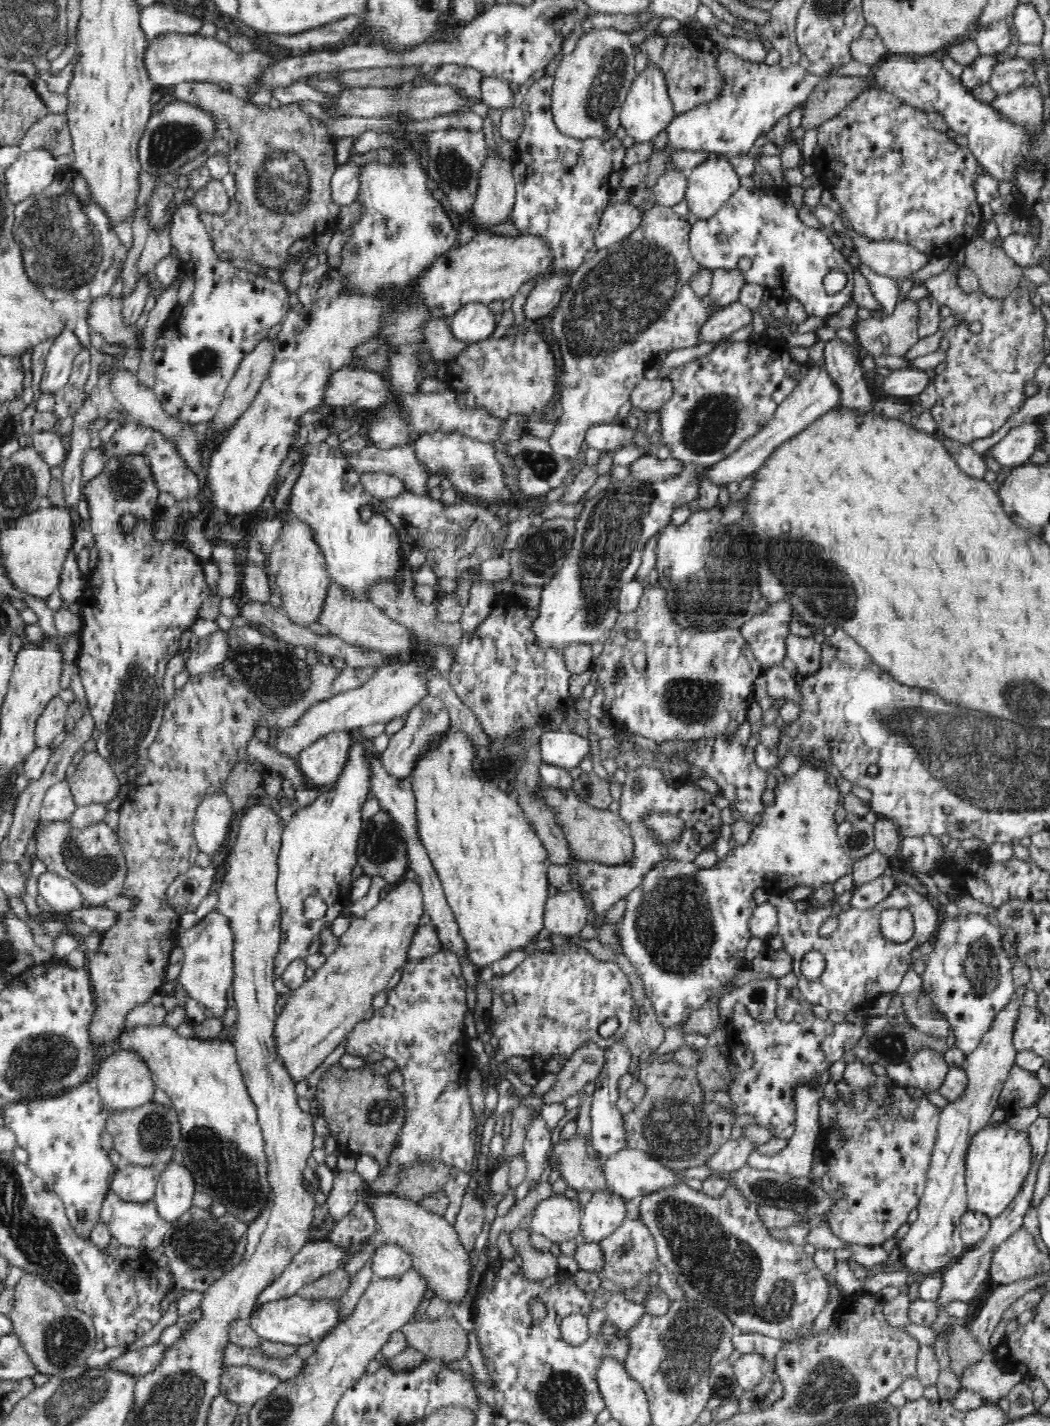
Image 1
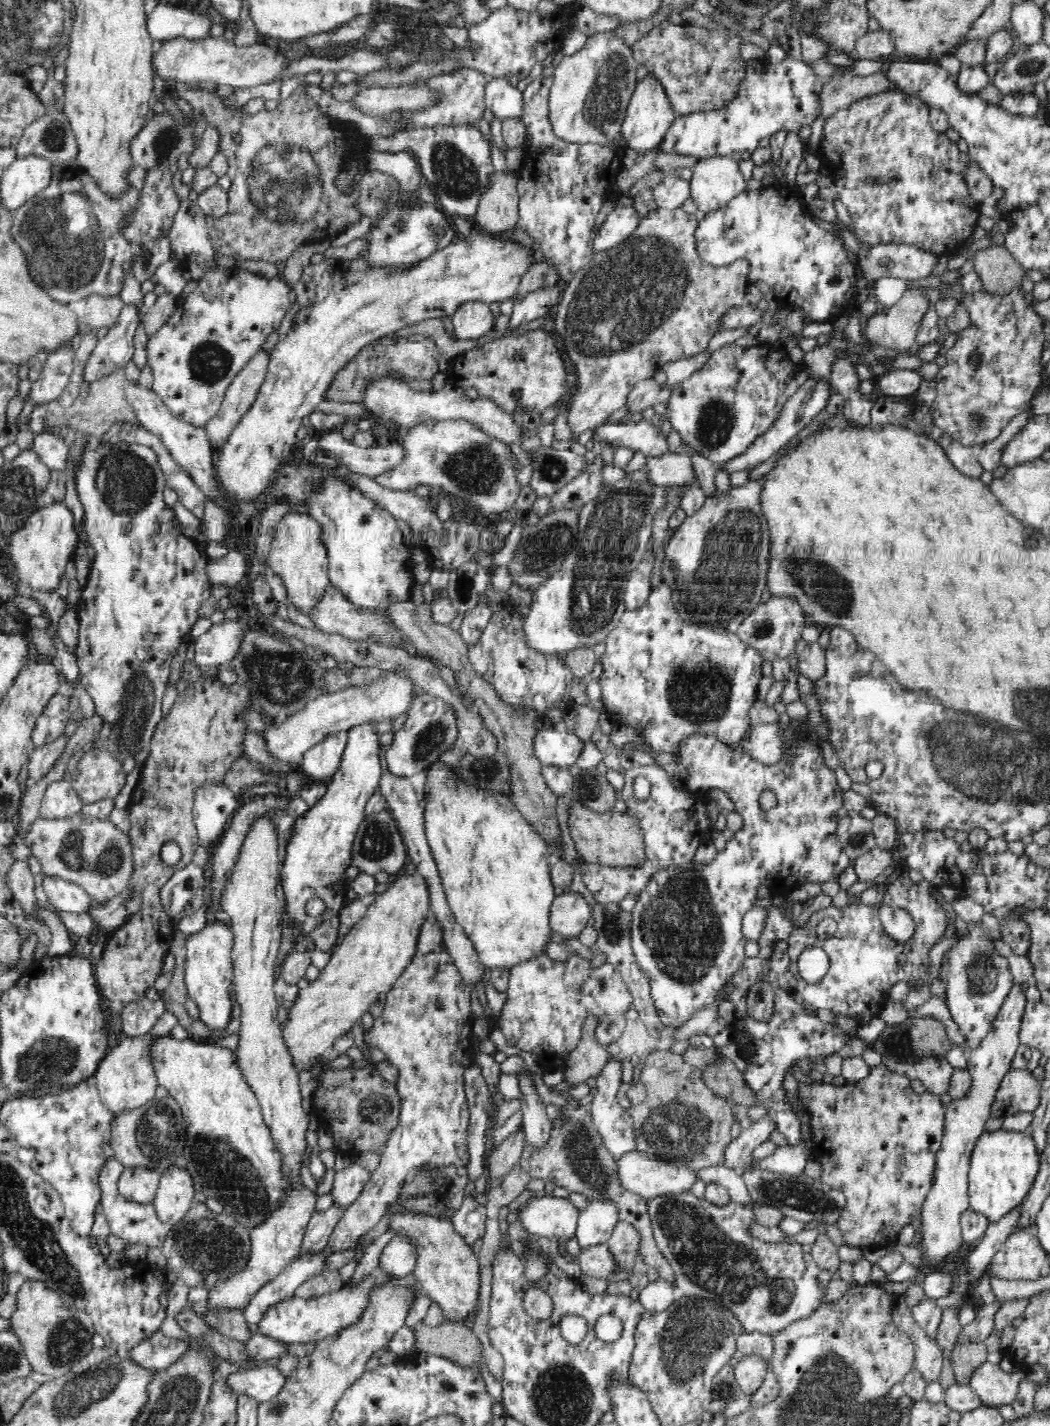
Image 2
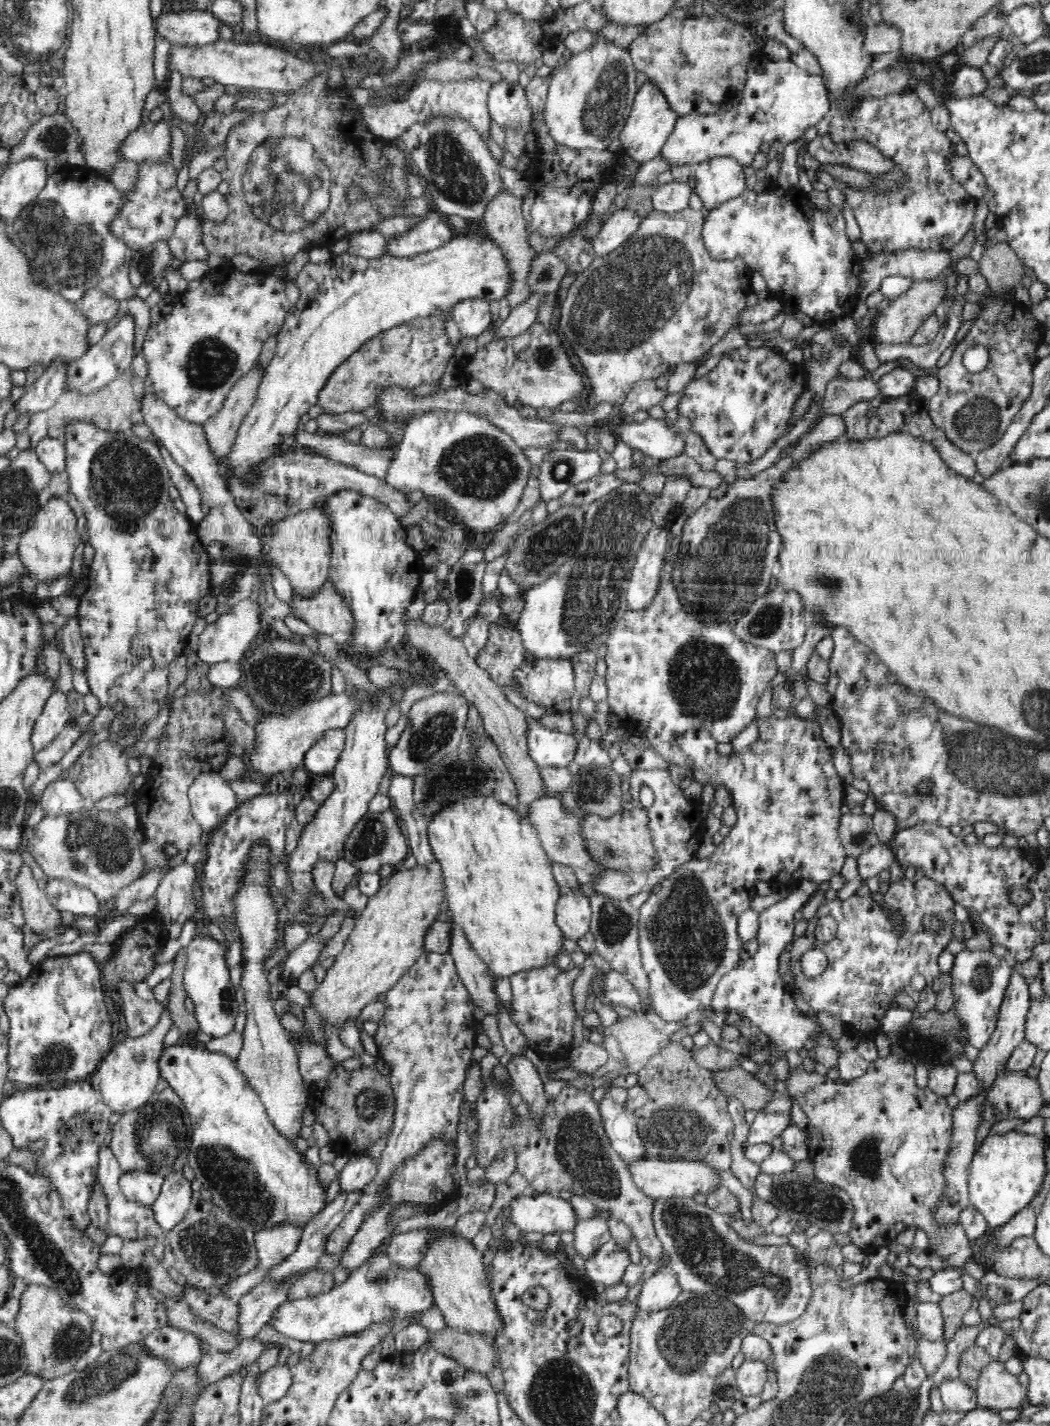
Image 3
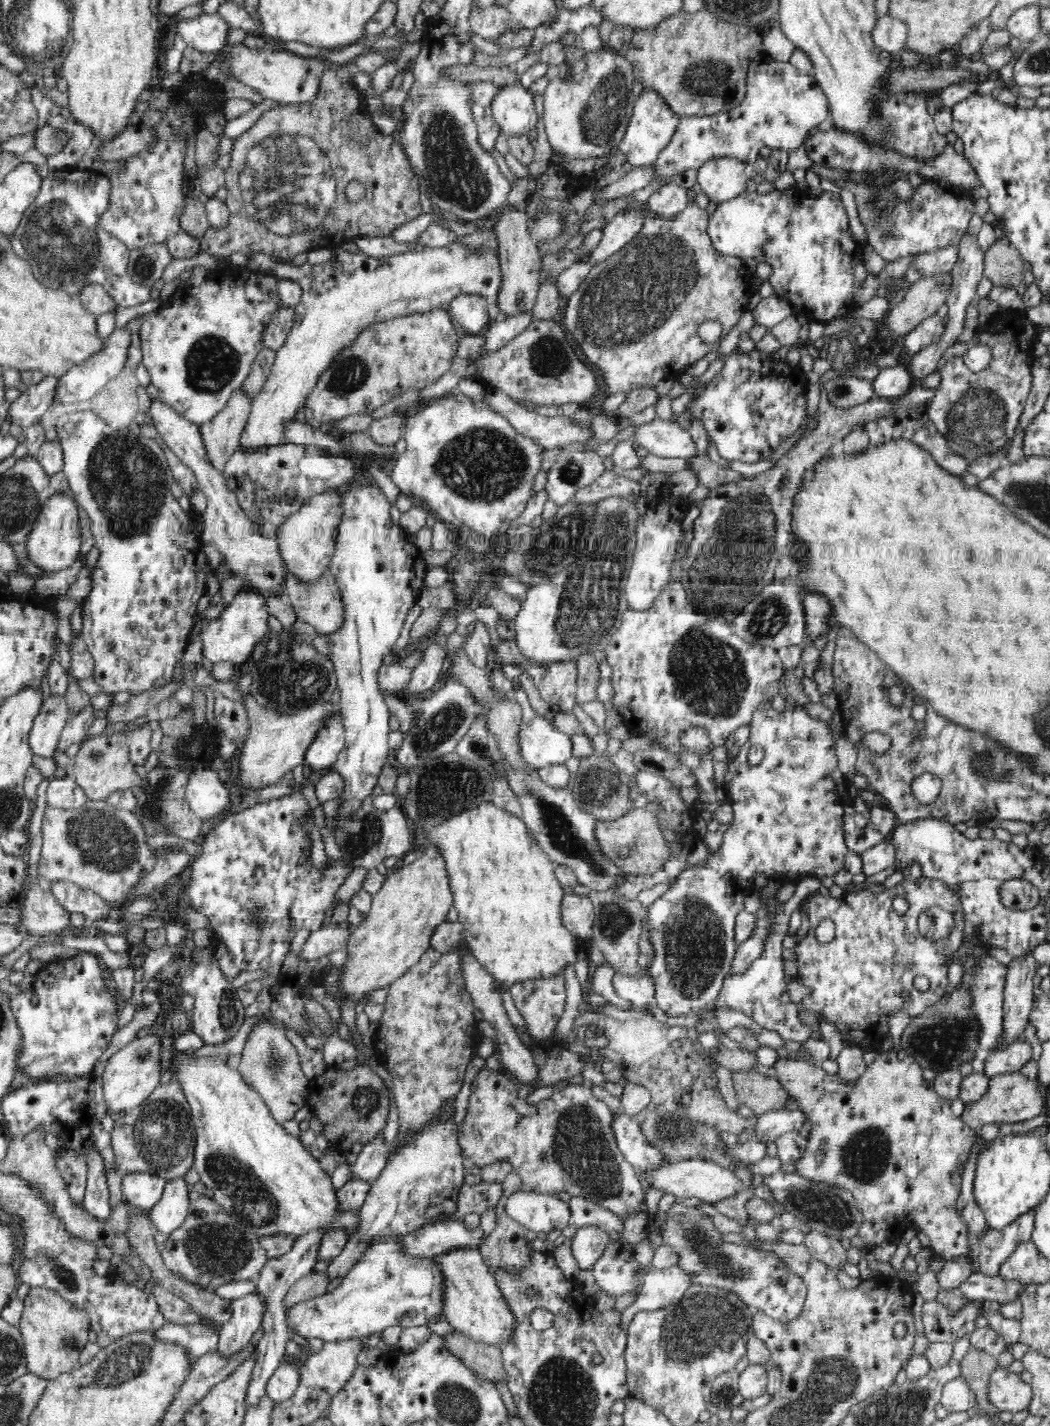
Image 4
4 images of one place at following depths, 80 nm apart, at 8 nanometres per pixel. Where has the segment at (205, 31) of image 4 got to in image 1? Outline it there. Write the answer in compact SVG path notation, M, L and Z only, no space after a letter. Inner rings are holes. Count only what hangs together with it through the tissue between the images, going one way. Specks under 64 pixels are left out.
M158 3L141 8L141 26L150 40L162 35L195 35L202 30L202 20L180 10L170 10Z

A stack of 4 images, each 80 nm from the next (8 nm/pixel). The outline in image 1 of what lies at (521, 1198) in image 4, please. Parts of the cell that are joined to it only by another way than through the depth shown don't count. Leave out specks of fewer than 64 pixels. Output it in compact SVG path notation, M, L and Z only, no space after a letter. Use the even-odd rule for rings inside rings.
M552 1194L535 1205L529 1214L528 1229L542 1237L546 1237L549 1242L560 1243L572 1238L578 1238L581 1213L581 1208L575 1200L562 1194Z

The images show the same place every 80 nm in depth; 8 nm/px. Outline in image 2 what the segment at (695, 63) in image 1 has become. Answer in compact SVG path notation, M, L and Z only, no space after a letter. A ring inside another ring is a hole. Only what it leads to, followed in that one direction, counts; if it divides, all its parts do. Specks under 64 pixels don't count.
M670 20L654 26L648 36L640 38L631 46L631 53L638 66L644 66L648 73L660 83L677 115L689 115L694 112L722 110L738 97L742 80L746 78L746 62L742 57L742 46L746 40L740 32L718 24L716 28L706 28L698 24L674 24Z

